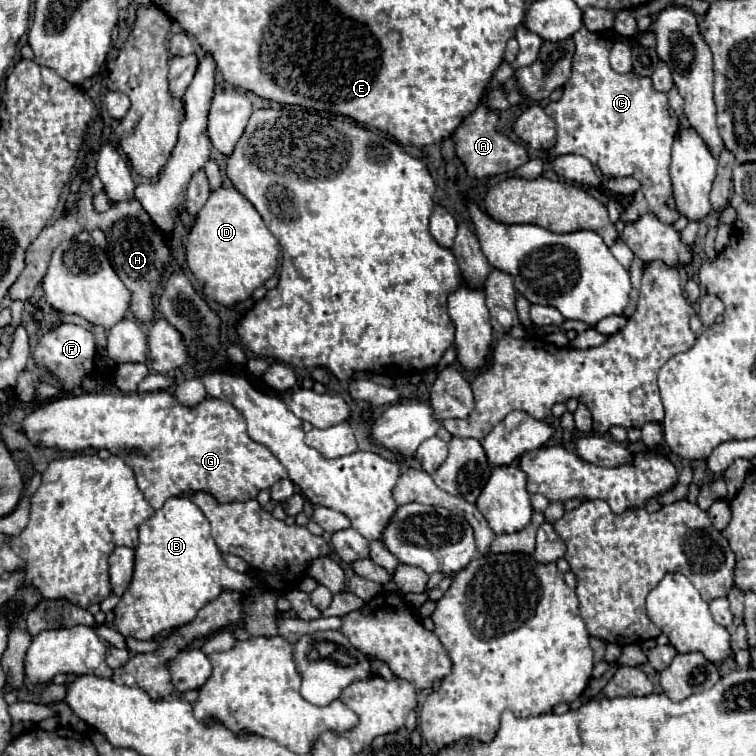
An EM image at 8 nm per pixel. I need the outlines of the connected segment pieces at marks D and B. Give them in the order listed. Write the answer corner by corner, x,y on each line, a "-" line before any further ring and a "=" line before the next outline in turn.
234,187
212,191
208,203
198,213
188,235
186,261
208,299
224,307
236,307
252,297
254,289
276,273
280,255
278,239
268,231
258,211
=
172,497
144,525
140,525
134,577
114,609
114,625
124,637
150,641
162,635
162,631
178,629
194,621
198,611
222,591
260,595
264,589
266,587
254,575
232,571
226,565
200,507
188,497

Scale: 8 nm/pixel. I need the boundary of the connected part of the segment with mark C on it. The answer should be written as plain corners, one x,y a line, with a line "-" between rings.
580,29
574,33
576,41
576,53
572,63
572,77
564,85
564,95
556,103
546,105
546,113
556,121
556,145
548,151
548,159
556,159
560,155
582,155
586,157
594,167
598,167
606,177
634,177
640,181
640,189
632,195
630,207
622,211
620,219
624,223
634,223
638,217
650,213
658,217
662,223
670,225
678,219
678,213
674,213
668,207
668,197
672,195
670,185
670,151
674,143
674,135
678,131
678,119
674,111
668,105
668,97
664,93
656,93
652,89
650,77
638,77
636,73
620,75
612,71
608,63
608,49
600,35

